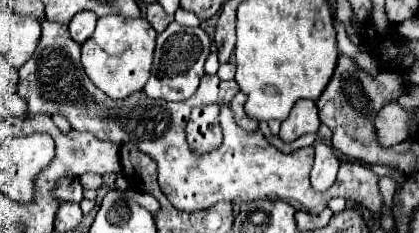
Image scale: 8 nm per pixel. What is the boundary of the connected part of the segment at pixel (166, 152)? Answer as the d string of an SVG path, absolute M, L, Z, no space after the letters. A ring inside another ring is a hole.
M47 19L41 25L43 35L33 57L19 69L17 95L27 101L29 117L37 113L61 113L67 117L73 129L91 131L95 137L115 141L117 145L133 143L141 147L145 155L155 159L159 169L161 191L175 205L175 209L193 213L213 207L219 201L239 205L243 201L253 199L281 199L291 203L297 211L317 215L327 207L329 199L343 197L369 211L381 211L383 201L377 189L377 175L371 169L363 167L359 161L343 161L333 187L327 193L315 193L309 183L313 147L303 147L295 153L283 155L267 143L261 131L243 133L243 129L235 125L231 109L227 109L227 101L231 101L231 97L239 91L237 81L221 81L217 75L203 75L199 89L193 93L193 97L181 103L149 99L143 91L123 101L111 101L103 97L103 93L95 89L91 81L87 81L87 75L83 73L79 61L81 45L71 39L67 25L59 25ZM209 103L221 105L221 129L225 131L225 135L217 151L199 155L193 153L187 145L185 125L189 121L189 113L193 107Z

